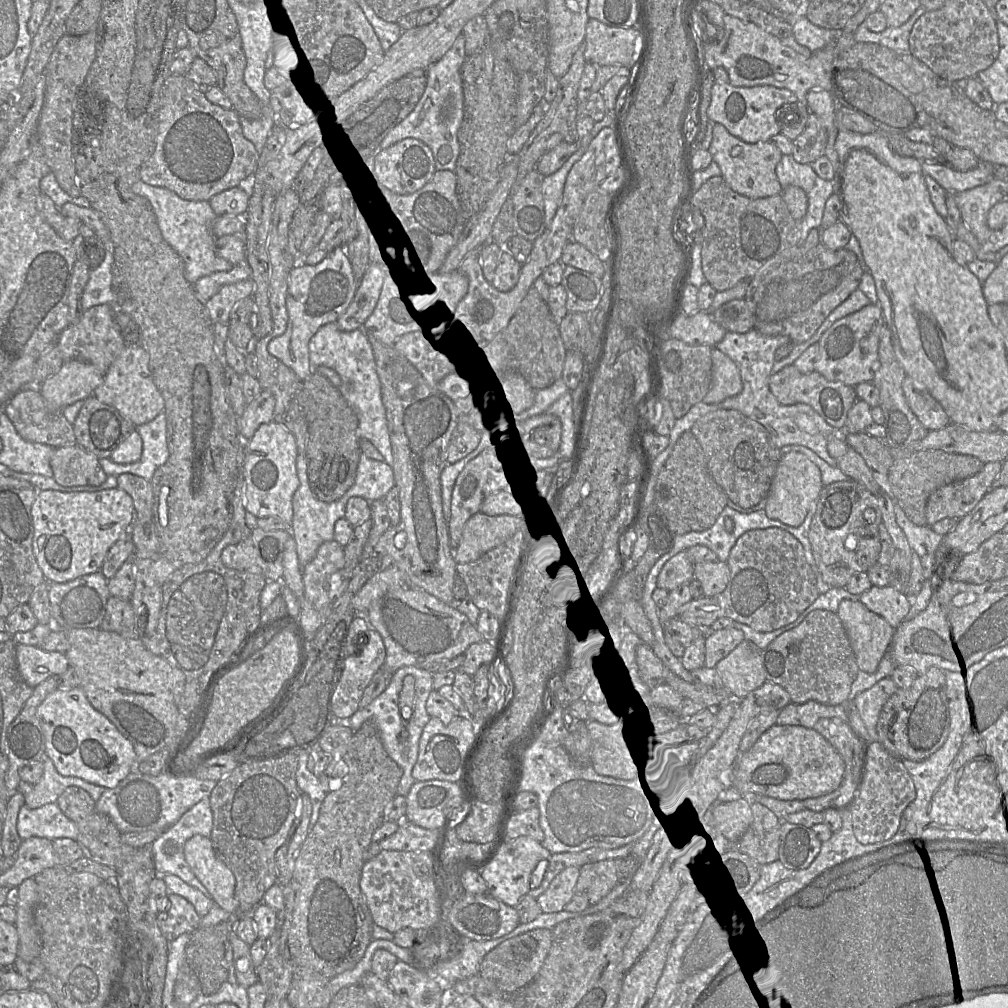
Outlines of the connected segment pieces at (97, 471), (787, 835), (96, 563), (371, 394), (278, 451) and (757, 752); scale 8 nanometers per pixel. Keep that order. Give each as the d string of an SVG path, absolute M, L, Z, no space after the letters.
M77 443L56 447L50 466L53 478L61 486L98 486L107 478L98 457Z
M782 821L778 861L788 869L804 869L817 857L822 841L811 828Z
M119 488L95 492L41 490L31 507L33 553L49 583L65 583L100 571L110 547L135 520L133 499Z
M336 322L328 323L316 332L309 342L310 363L313 367L326 366L341 377L340 392L357 414L359 420L358 437L369 440L383 455L385 462L394 465L386 409L382 401L381 382L372 345L363 328L342 331Z
M276 421L262 424L249 440L242 442L245 507L257 518L277 516L288 526L293 519L292 499L299 487L298 449L291 431Z
M774 724L748 751L739 754L731 770L731 786L744 797L765 795L780 800L804 800L835 791L844 773L841 755L813 728Z

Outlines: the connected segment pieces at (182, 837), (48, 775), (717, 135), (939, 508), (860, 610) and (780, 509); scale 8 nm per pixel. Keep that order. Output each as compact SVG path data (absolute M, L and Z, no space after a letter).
M205 797L193 807L191 807L187 812L185 812L175 824L165 829L163 833L151 844L154 867L157 874L176 875L187 884L201 891L204 895L211 897L208 889L196 877L187 863L184 856L184 844L188 839L197 834L211 838L212 828L213 813L211 809L210 798Z
M46 753L42 756L41 761L44 765L44 771L40 780L18 790L24 793L25 805L29 808L34 809L48 803L57 802L58 797L69 786L78 786L84 789L95 801L107 789L79 777L61 775Z
M714 123L709 152L718 164L722 177L735 192L750 199L771 197L782 193L782 186L776 174L776 166L783 157L781 150L771 141L747 143L719 123Z
M986 462L976 475L952 482L935 490L926 504L927 526L944 518L961 519L970 513L992 488L1002 470L1002 462Z
M842 600L837 610L861 671L873 673L890 650L895 628L859 600Z
M798 451L785 453L777 465L766 497L766 515L786 525L797 527L804 522L811 504L818 503L823 488L821 471L814 462Z

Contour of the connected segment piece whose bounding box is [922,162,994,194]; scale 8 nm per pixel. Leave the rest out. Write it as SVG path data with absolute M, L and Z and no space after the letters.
M922 163L924 176L929 175L948 193L956 194L987 184L994 177L985 168L959 171L944 163Z

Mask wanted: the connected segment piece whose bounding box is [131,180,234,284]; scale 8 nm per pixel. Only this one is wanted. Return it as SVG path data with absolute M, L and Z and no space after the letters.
M140 180L135 182L131 189L150 202L163 239L183 259L185 278L188 282L194 284L201 277L233 268L233 264L215 252L216 237L213 224L218 216L212 210L209 201L184 200L171 190L151 186Z

